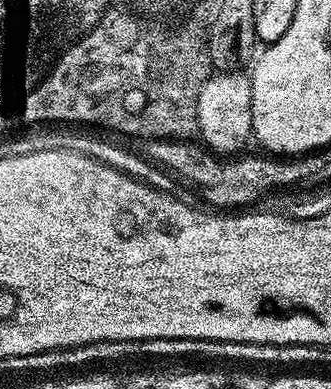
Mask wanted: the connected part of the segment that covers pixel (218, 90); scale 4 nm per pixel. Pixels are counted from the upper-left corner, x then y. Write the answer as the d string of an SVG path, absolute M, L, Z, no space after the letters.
M213 72L201 84L197 100L199 137L203 145L217 156L236 156L253 137L252 79L244 72Z

